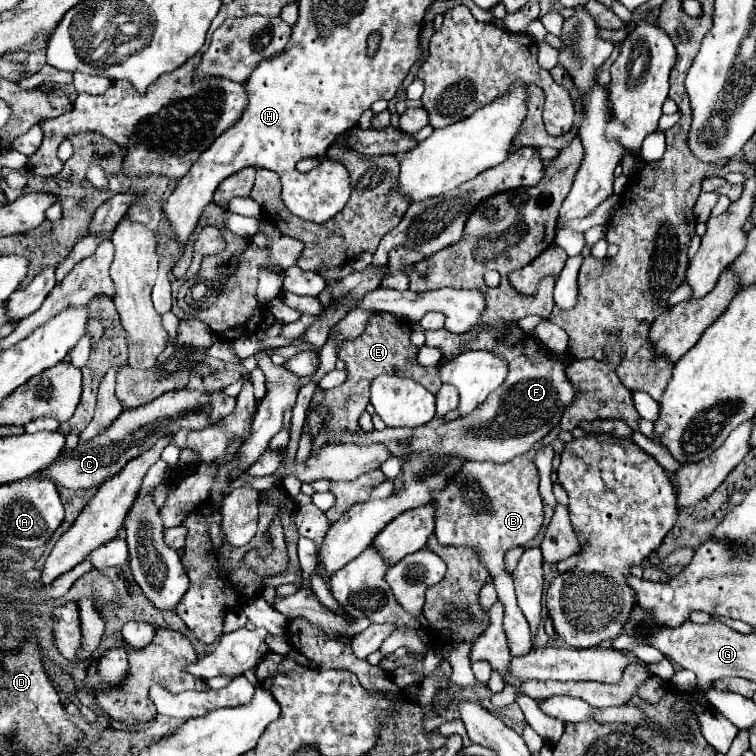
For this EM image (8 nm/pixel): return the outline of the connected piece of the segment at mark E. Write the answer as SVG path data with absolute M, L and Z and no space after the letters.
M375 313L375 317L371 317L371 321L367 321L367 329L355 341L343 341L339 345L337 353L343 355L349 377L341 387L325 391L325 401L321 403L321 407L313 409L311 415L309 415L309 433L315 433L317 429L321 429L323 427L321 423L327 423L327 429L331 429L333 433L357 431L359 429L357 419L369 403L371 383L377 375L383 375L383 373L411 377L417 383L421 383L427 391L437 393L439 387L441 387L439 365L421 367L417 363L419 349L409 341L409 333L411 333L409 321L405 321L405 319L401 321L391 313Z

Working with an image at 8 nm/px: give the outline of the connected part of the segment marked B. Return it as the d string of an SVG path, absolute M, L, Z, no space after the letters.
M519 455L501 465L491 461L465 461L463 469L459 469L459 473L451 477L447 489L435 493L435 501L431 501L431 507L435 509L435 535L439 543L477 549L490 575L493 575L499 601L505 607L503 631L507 635L511 657L521 657L521 653L525 651L529 653L529 625L523 613L517 609L513 579L503 571L503 557L511 547L531 541L541 529L543 501L539 497L539 473L535 463L529 461L525 455Z

